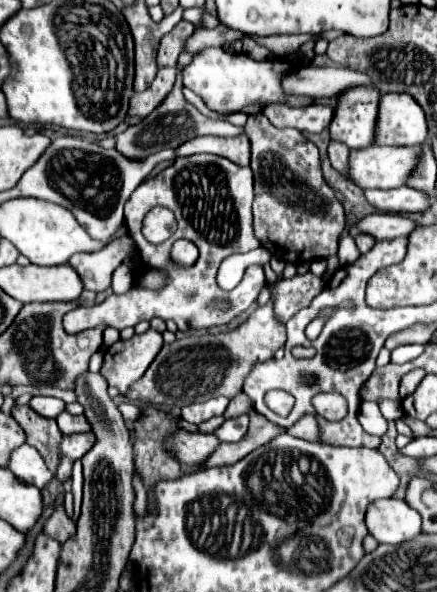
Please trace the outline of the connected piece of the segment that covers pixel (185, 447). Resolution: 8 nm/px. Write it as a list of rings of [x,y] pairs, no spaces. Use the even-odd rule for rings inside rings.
[[[179,431],[175,437],[171,437],[171,443],[167,443],[171,451],[177,455],[177,459],[191,467],[191,469],[201,469],[207,457],[221,445],[221,441],[209,433],[189,433],[189,431]]]

